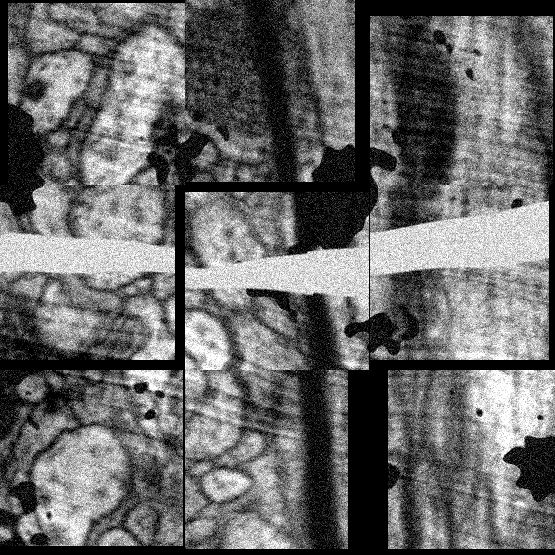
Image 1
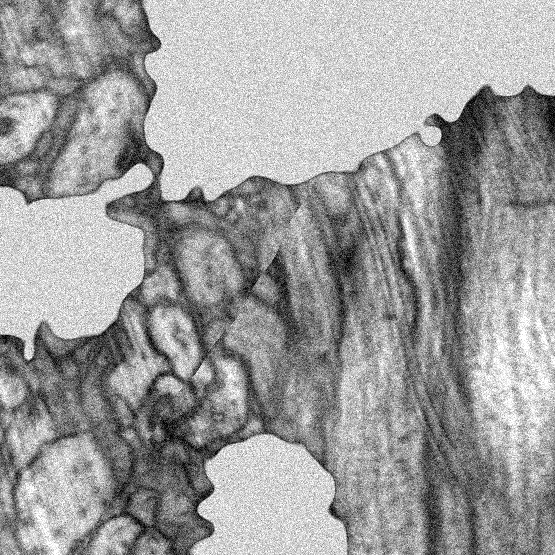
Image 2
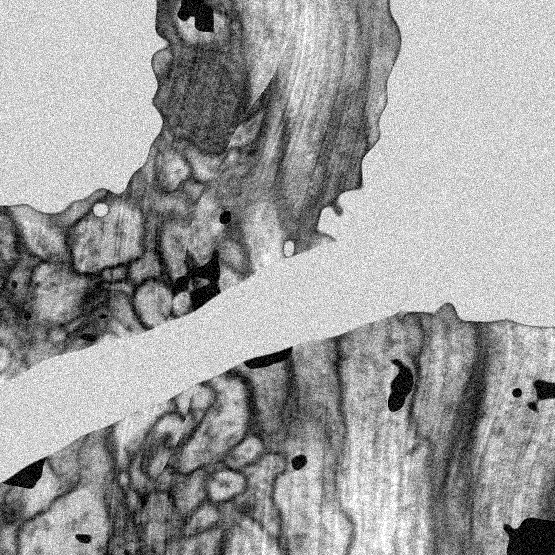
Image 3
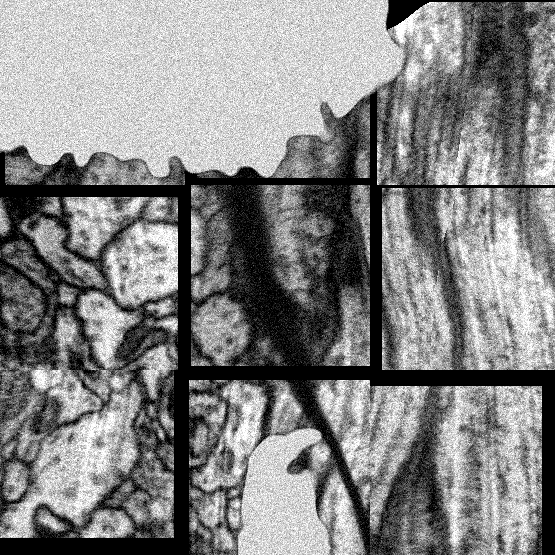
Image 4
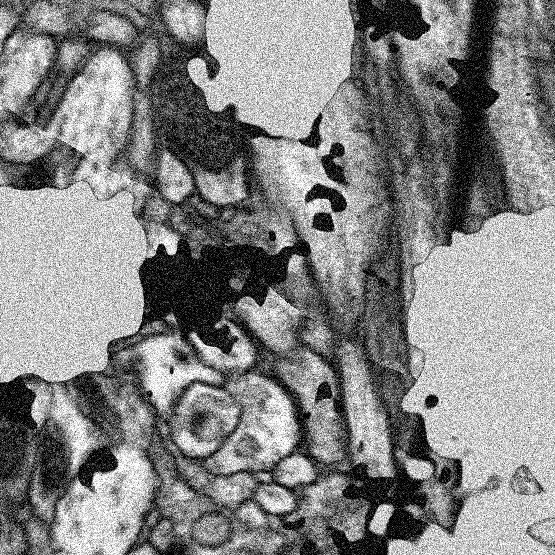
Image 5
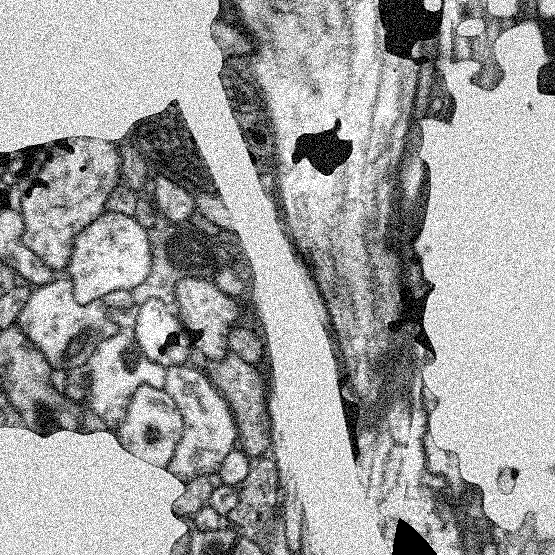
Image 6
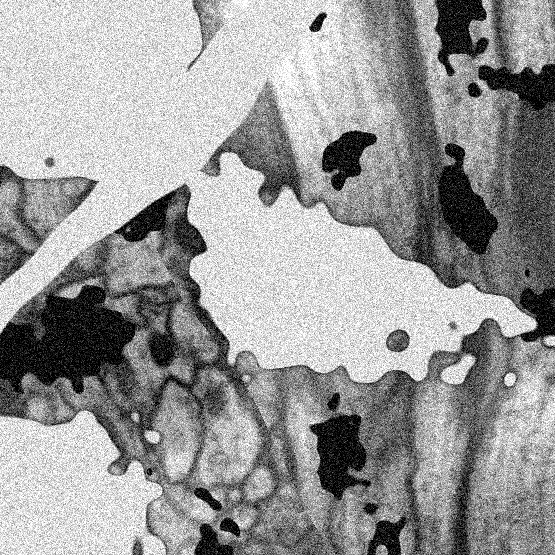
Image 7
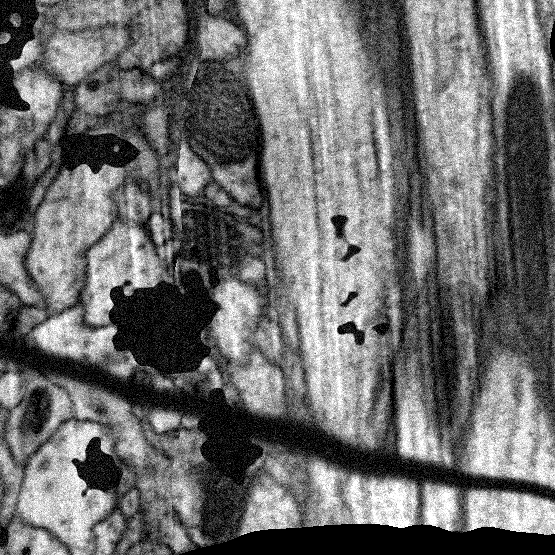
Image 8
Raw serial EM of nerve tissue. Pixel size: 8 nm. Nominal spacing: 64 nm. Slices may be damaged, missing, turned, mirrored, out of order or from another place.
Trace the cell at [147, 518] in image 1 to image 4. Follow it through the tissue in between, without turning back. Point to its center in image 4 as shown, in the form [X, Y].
[136, 507]

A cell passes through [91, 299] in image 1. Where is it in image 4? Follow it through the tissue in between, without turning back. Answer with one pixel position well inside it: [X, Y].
[46, 234]

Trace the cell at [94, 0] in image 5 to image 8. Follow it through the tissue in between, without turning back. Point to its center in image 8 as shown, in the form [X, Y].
[159, 24]

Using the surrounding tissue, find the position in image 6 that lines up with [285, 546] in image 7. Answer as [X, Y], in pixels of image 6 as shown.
[256, 530]

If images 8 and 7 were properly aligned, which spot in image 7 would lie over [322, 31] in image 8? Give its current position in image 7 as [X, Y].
[329, 28]

